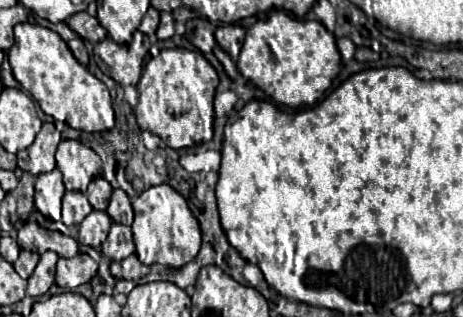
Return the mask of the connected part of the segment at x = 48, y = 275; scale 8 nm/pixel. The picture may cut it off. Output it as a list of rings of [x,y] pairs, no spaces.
[[[45,251],[33,271],[33,275],[29,277],[29,287],[27,287],[27,295],[31,297],[39,297],[45,295],[49,291],[49,287],[55,283],[55,263],[57,263],[59,255],[53,251]]]

